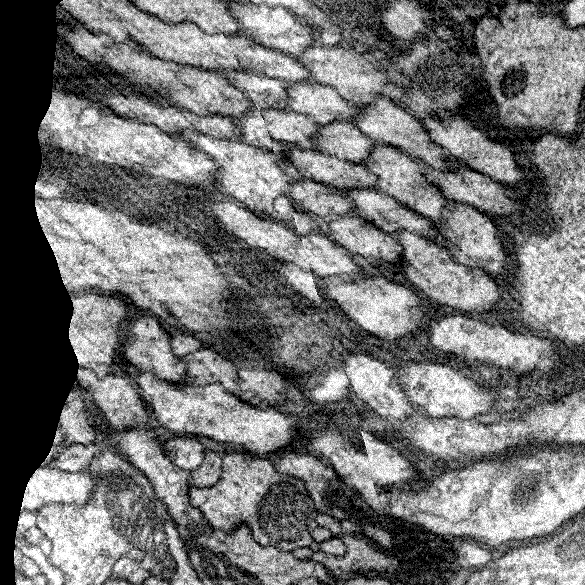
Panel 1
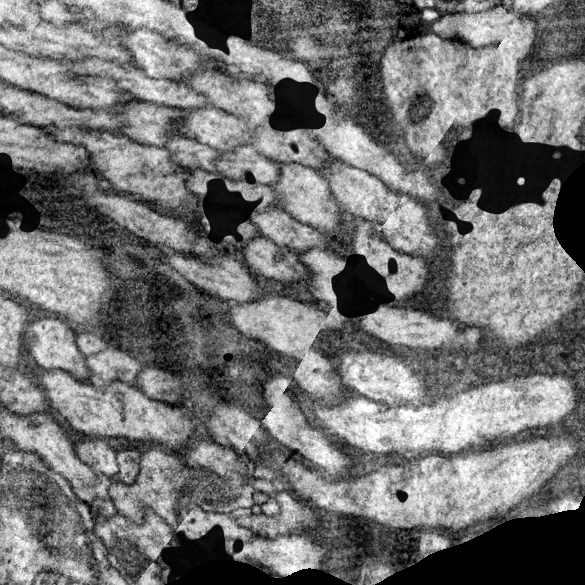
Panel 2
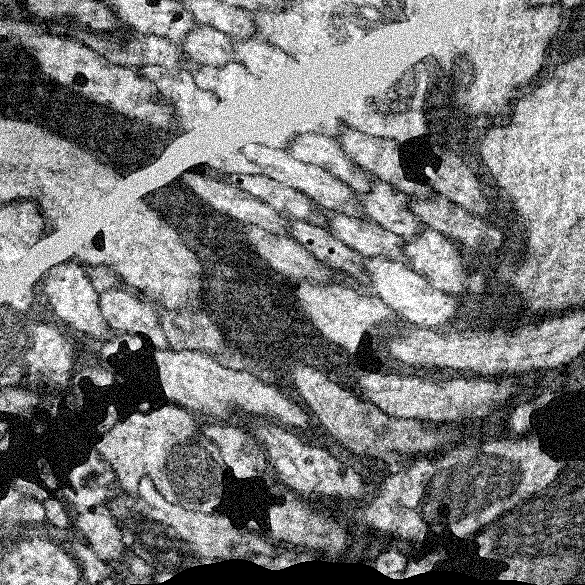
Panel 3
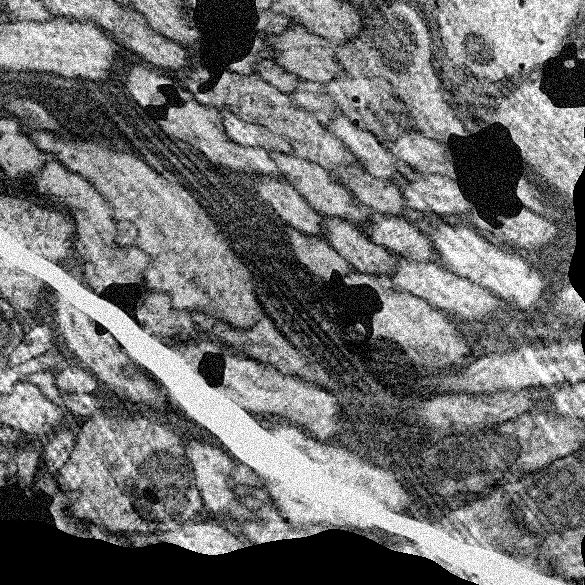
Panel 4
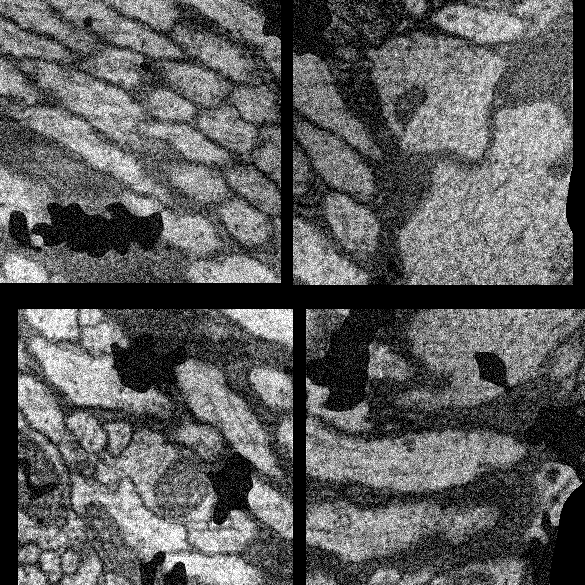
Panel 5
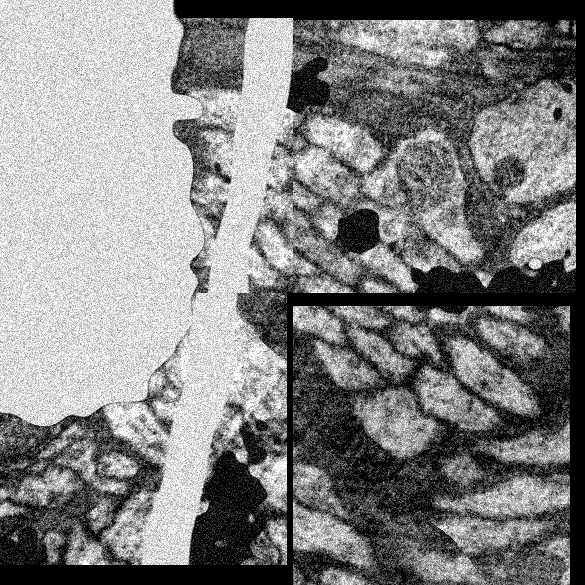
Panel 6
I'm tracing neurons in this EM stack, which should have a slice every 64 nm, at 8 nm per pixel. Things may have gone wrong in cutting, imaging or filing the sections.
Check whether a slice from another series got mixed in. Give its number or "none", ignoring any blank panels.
none

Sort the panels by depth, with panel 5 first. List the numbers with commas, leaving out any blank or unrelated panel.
5, 2, 1, 3, 6, 4

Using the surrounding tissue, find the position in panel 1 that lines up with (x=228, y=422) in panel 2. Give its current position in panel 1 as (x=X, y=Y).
(x=313, y=425)

